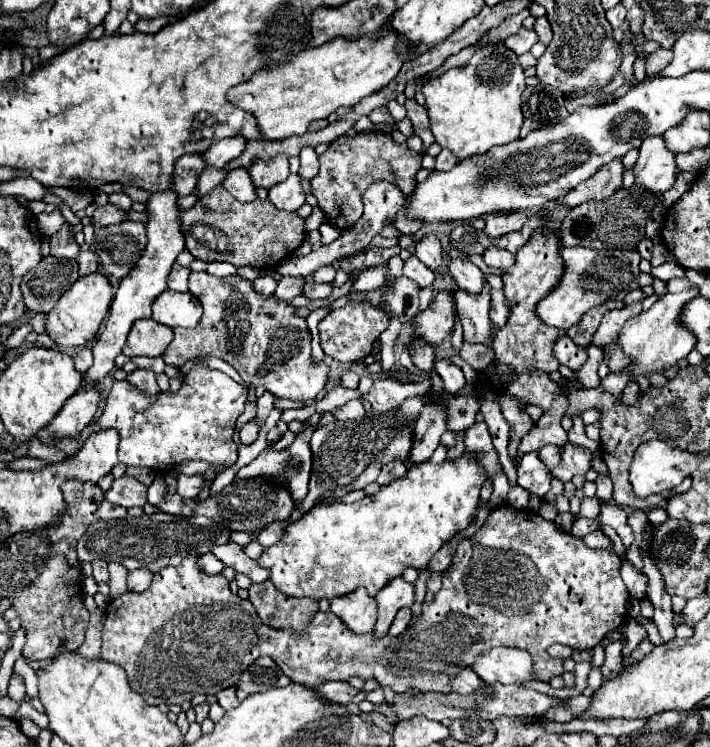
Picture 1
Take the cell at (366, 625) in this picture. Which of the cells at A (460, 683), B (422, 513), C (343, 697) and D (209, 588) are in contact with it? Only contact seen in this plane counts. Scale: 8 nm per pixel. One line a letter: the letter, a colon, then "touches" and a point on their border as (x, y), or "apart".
A: apart
B: touches (352, 591)
C: apart
D: touches (346, 625)

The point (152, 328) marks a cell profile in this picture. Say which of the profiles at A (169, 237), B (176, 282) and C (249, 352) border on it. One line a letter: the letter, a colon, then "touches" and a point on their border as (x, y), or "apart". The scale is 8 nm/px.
A: touches (130, 329)
B: apart
C: touches (168, 343)

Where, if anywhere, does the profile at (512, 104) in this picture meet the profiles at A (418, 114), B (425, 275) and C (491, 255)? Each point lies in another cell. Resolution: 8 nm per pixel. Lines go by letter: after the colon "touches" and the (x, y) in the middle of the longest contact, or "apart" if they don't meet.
A: touches (429, 123)
B: apart
C: apart

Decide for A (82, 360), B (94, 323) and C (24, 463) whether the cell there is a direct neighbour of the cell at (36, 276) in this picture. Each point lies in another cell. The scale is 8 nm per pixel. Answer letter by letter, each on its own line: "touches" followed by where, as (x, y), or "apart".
A: apart
B: touches (61, 296)
C: apart

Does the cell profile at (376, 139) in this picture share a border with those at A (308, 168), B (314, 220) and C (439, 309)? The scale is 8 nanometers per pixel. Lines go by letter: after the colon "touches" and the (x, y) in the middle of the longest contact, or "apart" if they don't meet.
A: touches (318, 169)
B: touches (323, 211)
C: apart

